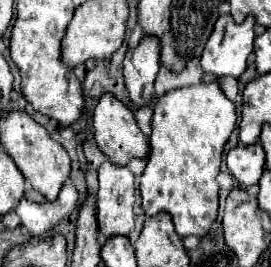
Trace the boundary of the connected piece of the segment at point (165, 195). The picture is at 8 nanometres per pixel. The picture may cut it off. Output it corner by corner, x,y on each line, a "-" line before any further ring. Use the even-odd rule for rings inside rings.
201,82
197,86
185,86
177,88
173,92
167,92
159,98
155,112
153,112
153,132
149,136
151,152
147,158
147,166
141,174
141,198
143,198
143,212
147,216
155,216
159,212
169,212
175,224
175,232
185,238
185,236
205,236
211,230
211,224
217,218
217,208
219,208
219,184
217,184
217,174
221,166
221,156
223,156
223,146
229,140
231,132
235,130
237,114
235,114
235,104
221,92
217,82

